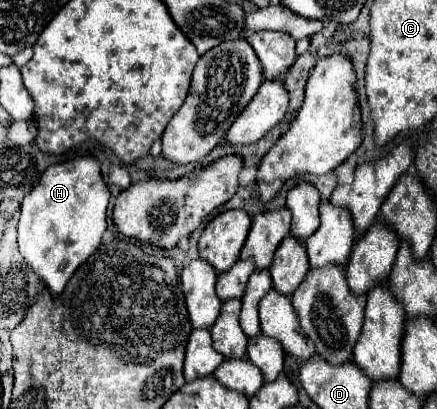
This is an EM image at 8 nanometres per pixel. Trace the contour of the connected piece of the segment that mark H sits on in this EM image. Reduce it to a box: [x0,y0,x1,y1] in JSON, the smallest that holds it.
[18,156,108,296]

